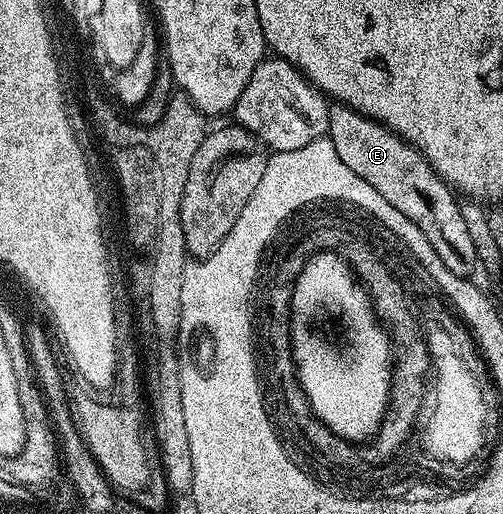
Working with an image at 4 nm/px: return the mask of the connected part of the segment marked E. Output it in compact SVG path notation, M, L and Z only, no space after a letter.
M333 103L328 109L329 124L326 133L331 140L334 150L338 150L338 158L358 174L394 210L406 214L422 234L426 234L426 242L434 246L434 254L442 258L442 264L450 274L471 277L472 271L478 268L473 240L466 230L465 219L460 209L461 201L457 193L449 188L448 183L437 175L436 171L426 162L426 158L413 144L405 142L379 120L371 120L354 110L348 104Z

